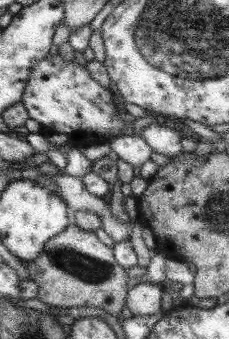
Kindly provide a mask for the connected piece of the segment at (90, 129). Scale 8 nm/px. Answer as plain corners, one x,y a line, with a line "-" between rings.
59,55
46,56
31,67
20,103
28,118
37,122
44,134
64,134
77,150
109,144
116,137
113,131
123,131
112,94
89,78
85,66
77,65
74,60
62,61

